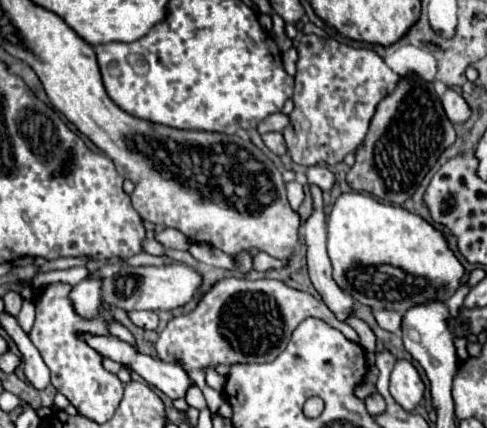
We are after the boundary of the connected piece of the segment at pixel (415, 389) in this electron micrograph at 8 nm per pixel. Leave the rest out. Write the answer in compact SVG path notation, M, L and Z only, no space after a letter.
M397 360L395 368L391 370L389 392L405 410L413 410L423 400L425 384L409 360Z

